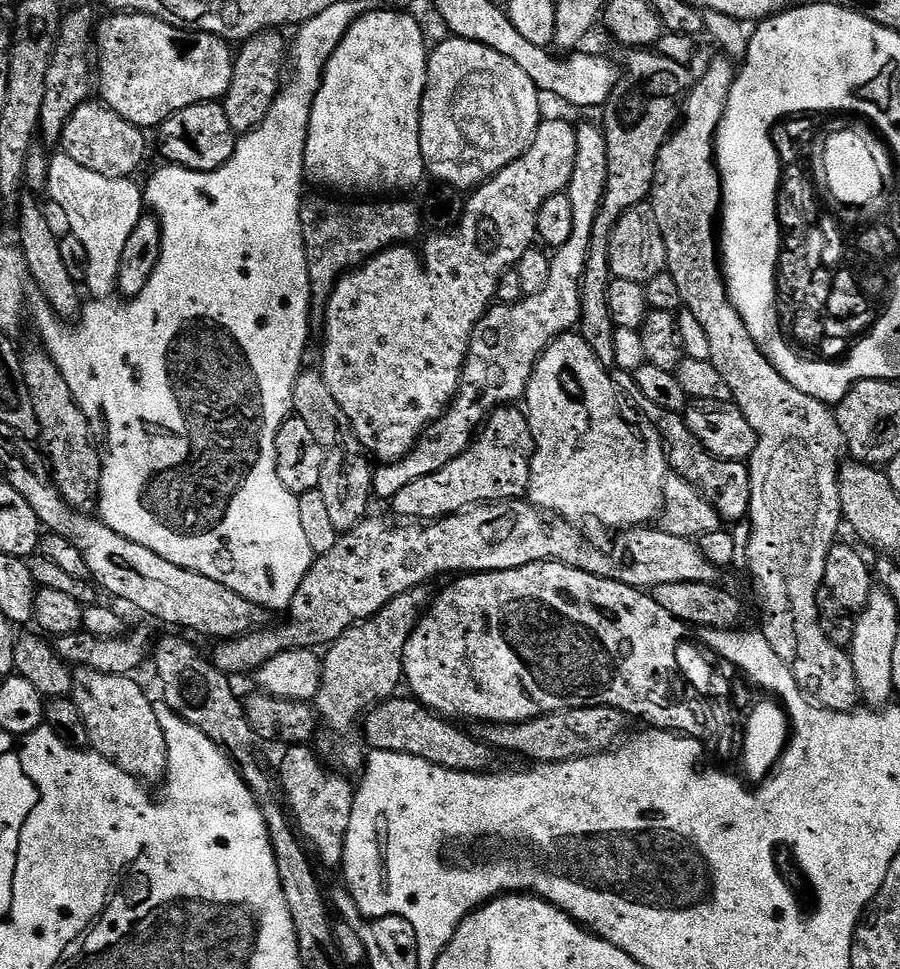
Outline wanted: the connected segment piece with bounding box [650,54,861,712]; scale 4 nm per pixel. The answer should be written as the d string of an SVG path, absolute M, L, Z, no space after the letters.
M724 54L717 55L705 66L704 73L701 76L699 73L692 89L684 97L682 119L672 135L668 137L668 141L662 146L660 157L656 160L656 180L652 183L650 203L654 210L654 218L658 222L658 230L666 242L666 258L668 259L666 271L674 278L674 286L678 286L678 294L681 301L686 305L687 311L692 312L694 318L698 318L698 322L702 322L702 330L706 330L706 338L710 338L710 360L718 370L718 374L722 374L722 378L726 378L726 386L730 386L732 391L732 400L742 410L742 414L746 414L746 422L750 422L750 426L756 431L756 449L747 461L750 482L752 483L750 510L747 514L747 519L752 520L752 533L748 536L748 572L752 575L752 584L756 587L757 598L760 599L760 620L764 623L762 625L764 637L766 642L770 642L770 646L774 646L774 654L778 654L778 658L782 658L782 662L786 662L786 666L790 666L790 670L801 690L811 697L819 707L827 708L830 712L851 712L861 703L860 687L856 685L852 658L845 649L834 646L834 642L830 642L830 638L826 638L826 634L822 634L820 611L816 605L816 596L824 582L826 554L830 554L833 544L837 543L839 537L836 535L839 534L840 528L842 529L840 478L838 475L838 465L842 460L842 457L840 457L840 452L842 456L840 427L836 421L836 413L829 405L823 404L818 398L810 398L810 394L802 394L802 390L790 386L790 382L786 382L786 378L782 378L782 374L778 374L778 370L774 370L774 366L760 353L759 346L750 338L750 332L746 330L738 310L732 305L731 298L728 297L728 287L724 284L722 264L718 259L717 224L718 217L722 212L722 189L720 187L720 170L716 167L716 131L720 129L724 111L728 105L728 95L732 89L732 84L736 80L737 69L734 67L733 61L728 59L727 56Z

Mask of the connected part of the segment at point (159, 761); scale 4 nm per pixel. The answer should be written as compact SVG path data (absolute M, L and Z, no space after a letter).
M78 668L72 674L70 699L74 702L74 706L78 706L78 714L82 714L82 722L86 726L91 751L106 758L111 764L118 766L126 774L130 774L135 780L160 782L168 773L166 734L162 734L162 722L158 722L156 704L148 701L147 694L134 681L132 676L102 674L93 668Z

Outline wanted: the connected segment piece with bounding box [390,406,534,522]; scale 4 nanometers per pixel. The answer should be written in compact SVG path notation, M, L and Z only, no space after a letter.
M516 406L497 408L485 419L478 435L461 456L442 466L442 470L418 478L410 482L410 486L402 486L391 500L390 508L405 516L408 522L435 522L478 504L519 500L528 491L533 451L530 426L523 411Z

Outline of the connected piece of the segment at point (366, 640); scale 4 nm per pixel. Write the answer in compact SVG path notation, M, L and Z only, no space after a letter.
M418 587L410 589L406 594L398 594L398 598L394 598L385 608L378 610L376 616L355 624L353 628L347 628L335 642L327 645L322 656L322 682L314 701L320 727L314 737L314 751L333 772L339 772L349 778L355 777L355 772L356 775L363 773L366 763L366 741L358 725L365 713L397 695L396 687L404 680L406 642L430 604L429 597L424 597L424 591L423 587Z

